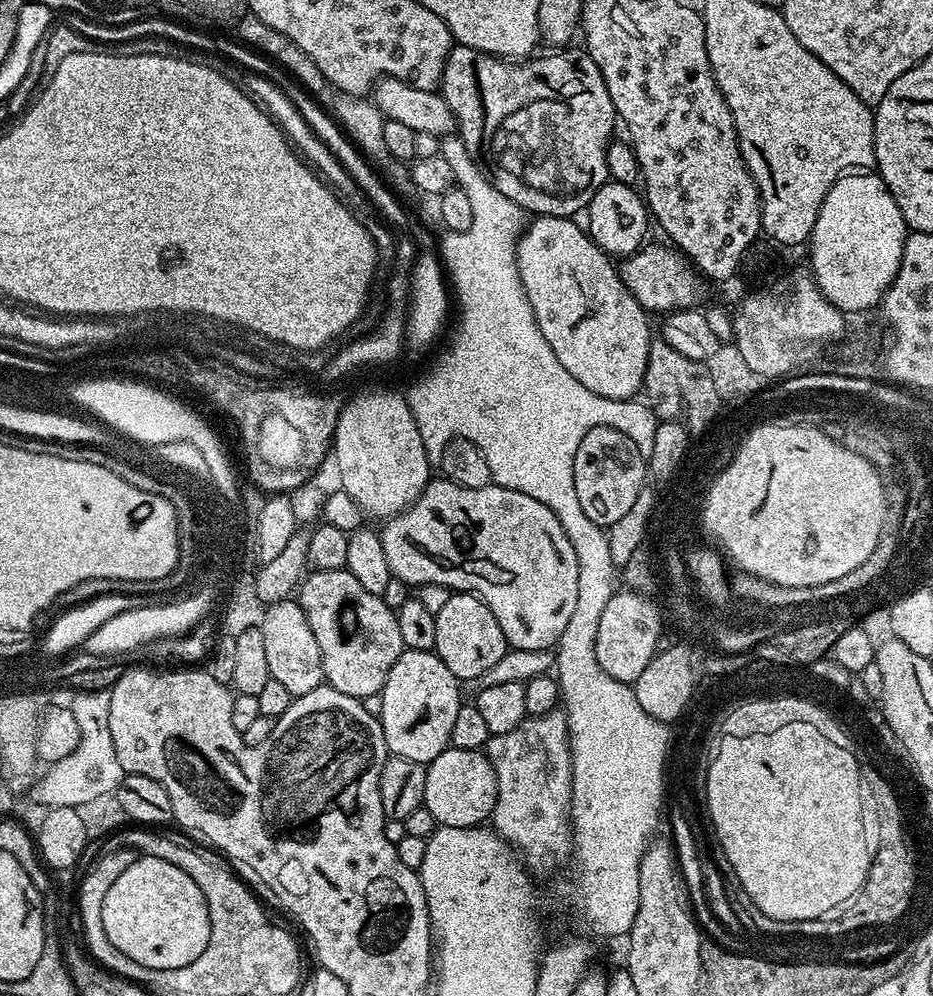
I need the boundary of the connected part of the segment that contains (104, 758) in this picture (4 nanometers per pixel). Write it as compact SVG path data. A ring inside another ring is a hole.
M110 691L76 692L72 705L74 718L80 723L80 745L66 758L51 765L48 772L32 785L31 798L48 808L79 808L80 804L107 792L115 793L126 773L114 752L110 734Z

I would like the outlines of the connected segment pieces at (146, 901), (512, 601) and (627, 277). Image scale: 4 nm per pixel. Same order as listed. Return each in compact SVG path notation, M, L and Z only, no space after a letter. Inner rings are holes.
M140 856L114 879L102 904L102 921L110 942L151 970L189 966L210 942L210 914L202 890L179 863L153 856Z
M447 478L429 479L422 494L404 512L383 521L384 529L379 529L382 550L386 552L386 562L390 562L390 570L395 579L406 582L410 586L437 584L446 586L453 592L474 592L476 597L486 606L490 606L490 614L498 618L498 626L502 626L502 634L506 638L509 649L528 651L545 651L551 649L559 641L562 630L566 630L566 622L570 622L570 614L578 599L578 557L574 554L574 546L570 546L570 538L566 538L566 530L558 518L554 518L554 510L550 510L538 498L530 498L530 494L518 494L518 490L503 488L491 483L486 486L471 488L455 484Z
M648 242L631 256L623 257L618 264L622 282L634 294L634 298L638 298L644 311L649 314L655 314L655 312L669 314L684 309L695 309L702 305L700 303L704 300L705 281L701 273L694 270L683 252L667 243L664 244Z

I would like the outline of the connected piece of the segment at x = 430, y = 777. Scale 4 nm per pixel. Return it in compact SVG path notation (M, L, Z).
M447 747L426 765L426 794L423 807L434 814L437 825L446 828L475 828L491 817L496 805L494 766L483 751Z

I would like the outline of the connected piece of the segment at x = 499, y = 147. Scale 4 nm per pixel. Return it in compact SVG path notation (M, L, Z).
M456 44L448 51L448 59L444 62L444 78L440 81L439 91L450 106L453 118L456 119L458 135L466 144L471 158L484 172L485 178L498 190L502 190L502 194L506 194L506 198L510 198L510 202L523 208L525 213L536 216L575 217L577 215L575 212L583 213L587 209L588 203L594 198L596 191L603 184L609 183L610 180L606 156L607 148L614 136L612 135L612 127L617 127L618 124L616 107L610 98L610 90L606 88L606 82L602 78L602 70L598 70L594 58L590 58L587 51L584 50L580 50L580 52L568 51L572 50L556 50L551 53L553 56L537 55L535 58L509 62L499 56L488 56L484 52L474 50L465 44Z

